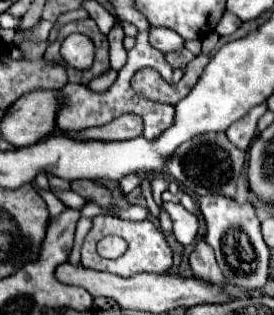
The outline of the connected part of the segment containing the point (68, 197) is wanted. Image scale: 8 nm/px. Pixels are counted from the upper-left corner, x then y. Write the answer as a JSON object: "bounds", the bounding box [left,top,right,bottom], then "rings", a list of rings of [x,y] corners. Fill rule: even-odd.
{"bounds":[51,189,87,209],"rings":[[[51,189],[51,193],[53,195],[57,195],[57,199],[63,203],[63,205],[67,205],[67,207],[71,207],[71,209],[79,209],[79,207],[83,207],[87,201],[83,201],[83,197],[79,197],[75,191],[59,191],[59,189]]]}

